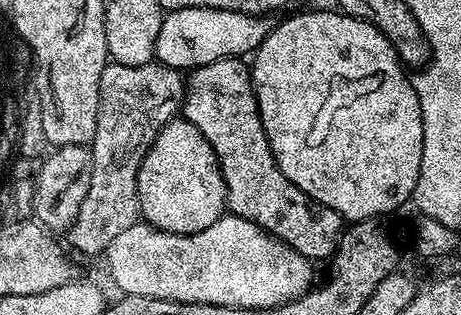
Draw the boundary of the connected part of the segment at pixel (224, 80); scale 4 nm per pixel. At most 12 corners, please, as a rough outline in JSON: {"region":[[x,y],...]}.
{"region":[[240,58],[192,68],[183,118],[225,206],[311,261],[342,217],[283,177]]}

